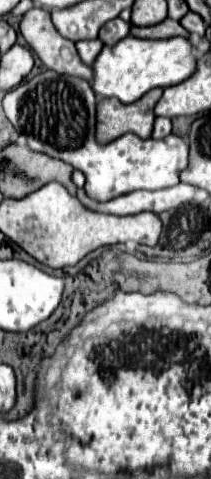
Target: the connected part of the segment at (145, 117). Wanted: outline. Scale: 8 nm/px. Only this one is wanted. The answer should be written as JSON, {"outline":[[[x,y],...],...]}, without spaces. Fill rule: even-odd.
{"outline":[[[151,89],[135,103],[121,103],[115,99],[101,99],[97,103],[97,143],[109,143],[125,133],[135,133],[141,139],[149,139],[153,131],[153,107],[159,101],[163,89]]]}

